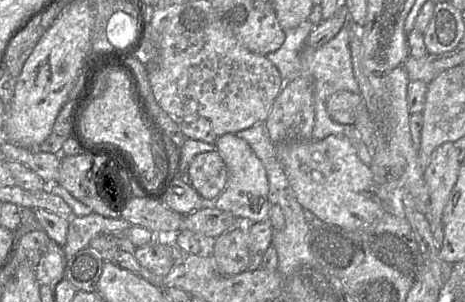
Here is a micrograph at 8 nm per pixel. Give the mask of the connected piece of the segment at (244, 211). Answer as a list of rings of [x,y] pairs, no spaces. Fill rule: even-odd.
[[[226,133],[217,138],[216,150],[222,157],[228,172],[226,186],[214,206],[230,212],[236,218],[249,219],[254,223],[269,220],[272,203],[269,200],[269,185],[265,168],[248,143],[235,134]]]

